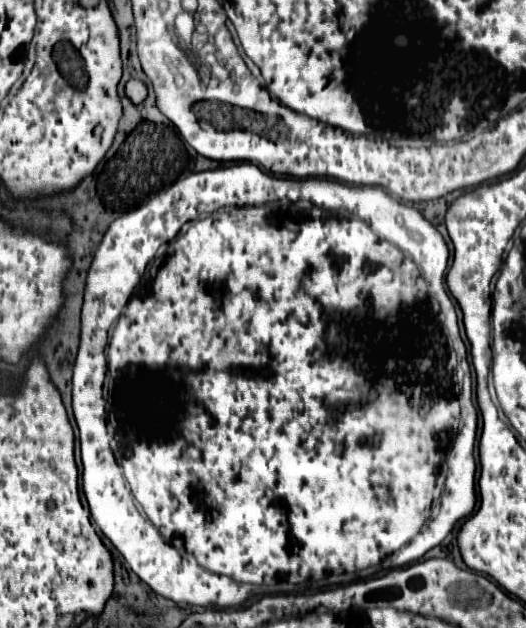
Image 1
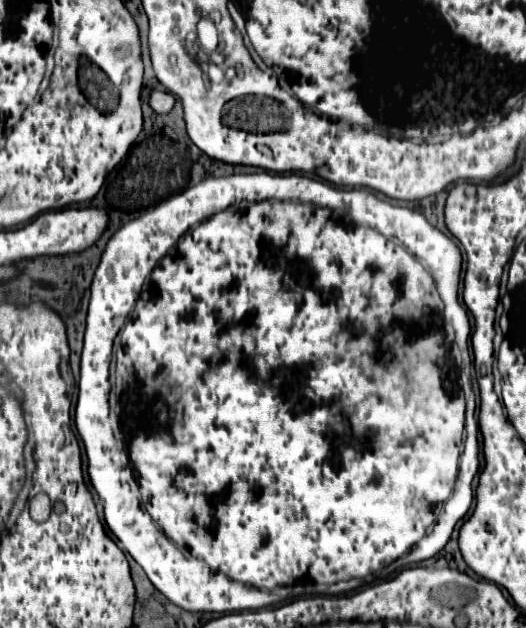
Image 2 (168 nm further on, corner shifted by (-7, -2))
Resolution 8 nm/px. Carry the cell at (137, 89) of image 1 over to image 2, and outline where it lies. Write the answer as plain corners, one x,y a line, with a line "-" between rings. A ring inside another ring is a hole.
152,91
148,103
156,113
168,113
174,107
174,97
166,91

